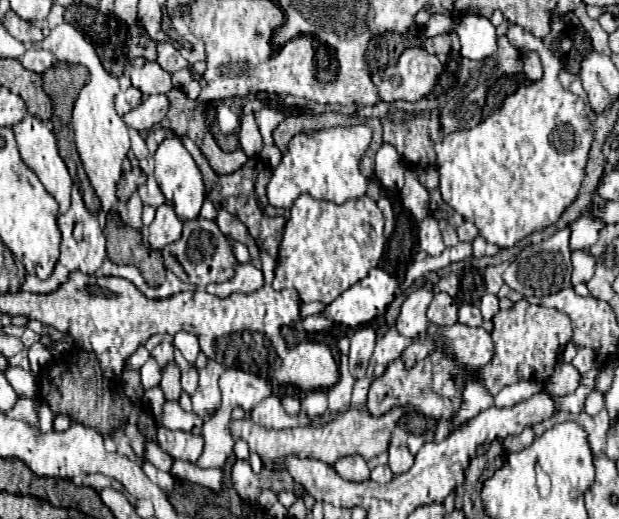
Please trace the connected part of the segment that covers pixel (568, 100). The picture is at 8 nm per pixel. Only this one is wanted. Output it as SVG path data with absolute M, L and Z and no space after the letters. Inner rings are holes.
M509 22L507 38L522 53L523 49L525 52L539 52L543 78L527 86L519 86L515 94L507 96L503 104L475 128L453 132L435 146L443 200L465 220L471 220L489 244L497 244L499 248L511 248L517 240L559 220L565 208L569 208L579 194L584 177L582 171L585 171L593 141L588 105L573 92L565 90L557 78L561 70L559 58L543 44L543 40L531 36L513 22Z

